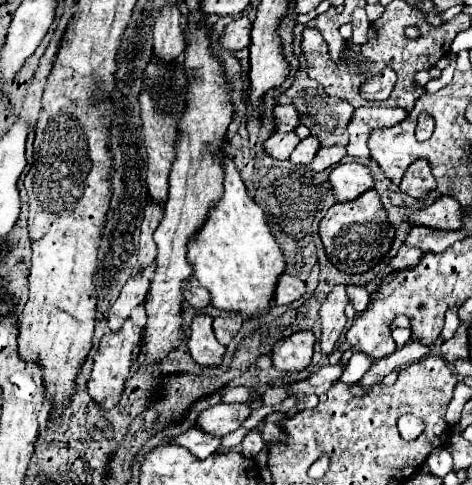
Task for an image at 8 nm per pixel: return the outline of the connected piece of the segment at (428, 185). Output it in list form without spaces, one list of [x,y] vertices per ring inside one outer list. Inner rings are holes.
[[[415,161],[405,171],[405,177],[401,179],[399,189],[411,197],[425,197],[427,191],[435,189],[435,177],[429,169],[427,161]]]

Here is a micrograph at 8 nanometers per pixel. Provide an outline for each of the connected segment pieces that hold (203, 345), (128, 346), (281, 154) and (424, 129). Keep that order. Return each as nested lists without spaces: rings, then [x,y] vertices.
[[[195,313],[191,321],[191,333],[187,335],[189,353],[199,365],[217,365],[225,353],[225,347],[213,335],[211,321],[211,315]]]
[[[127,319],[119,331],[103,335],[97,355],[95,355],[95,363],[93,363],[93,371],[91,371],[87,387],[89,387],[89,395],[93,397],[93,401],[101,403],[105,409],[111,409],[113,405],[117,405],[123,385],[125,385],[125,379],[129,377],[131,361],[137,355],[139,343],[141,343],[141,329],[133,323],[133,319]]]
[[[273,133],[267,141],[263,141],[263,149],[273,159],[289,159],[297,143],[299,137],[295,133]]]
[[[421,113],[417,119],[417,141],[427,141],[433,133],[433,117],[427,113]]]

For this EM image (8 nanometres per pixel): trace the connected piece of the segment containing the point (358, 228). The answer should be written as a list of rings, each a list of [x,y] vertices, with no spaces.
[[[373,189],[365,191],[361,197],[347,201],[347,203],[335,203],[325,217],[319,223],[319,235],[321,241],[325,245],[325,253],[327,257],[333,261],[333,265],[341,267],[341,269],[353,269],[355,267],[355,257],[363,257],[363,259],[379,259],[383,257],[389,247],[391,241],[395,237],[393,227],[387,221],[385,209],[379,203],[379,197]]]

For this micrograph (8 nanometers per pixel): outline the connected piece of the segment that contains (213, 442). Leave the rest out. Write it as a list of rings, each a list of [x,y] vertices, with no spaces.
[[[193,427],[193,429],[187,429],[187,431],[179,433],[177,437],[165,437],[165,443],[171,443],[171,445],[177,443],[179,447],[185,447],[195,457],[201,459],[201,457],[209,457],[211,453],[215,453],[219,449],[221,439]]]

